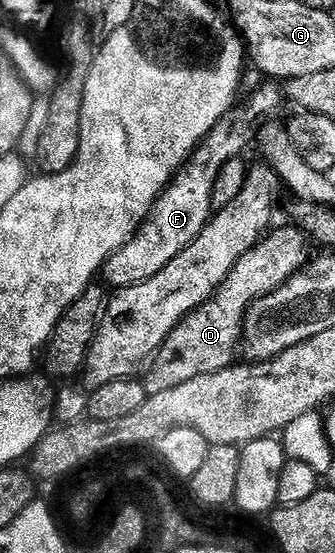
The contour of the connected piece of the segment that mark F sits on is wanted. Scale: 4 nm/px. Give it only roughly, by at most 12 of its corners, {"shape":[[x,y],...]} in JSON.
{"shape":[[264,84],[218,121],[136,236],[104,264],[112,289],[162,273],[214,214],[214,181],[280,107]]}

